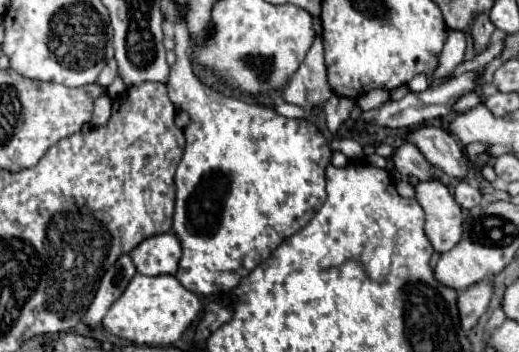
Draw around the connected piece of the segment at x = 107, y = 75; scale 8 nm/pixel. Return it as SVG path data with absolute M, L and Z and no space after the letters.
M111 59L111 61L107 63L107 67L101 71L97 83L99 83L101 87L109 87L115 77L117 77L117 63L115 63L115 59Z

